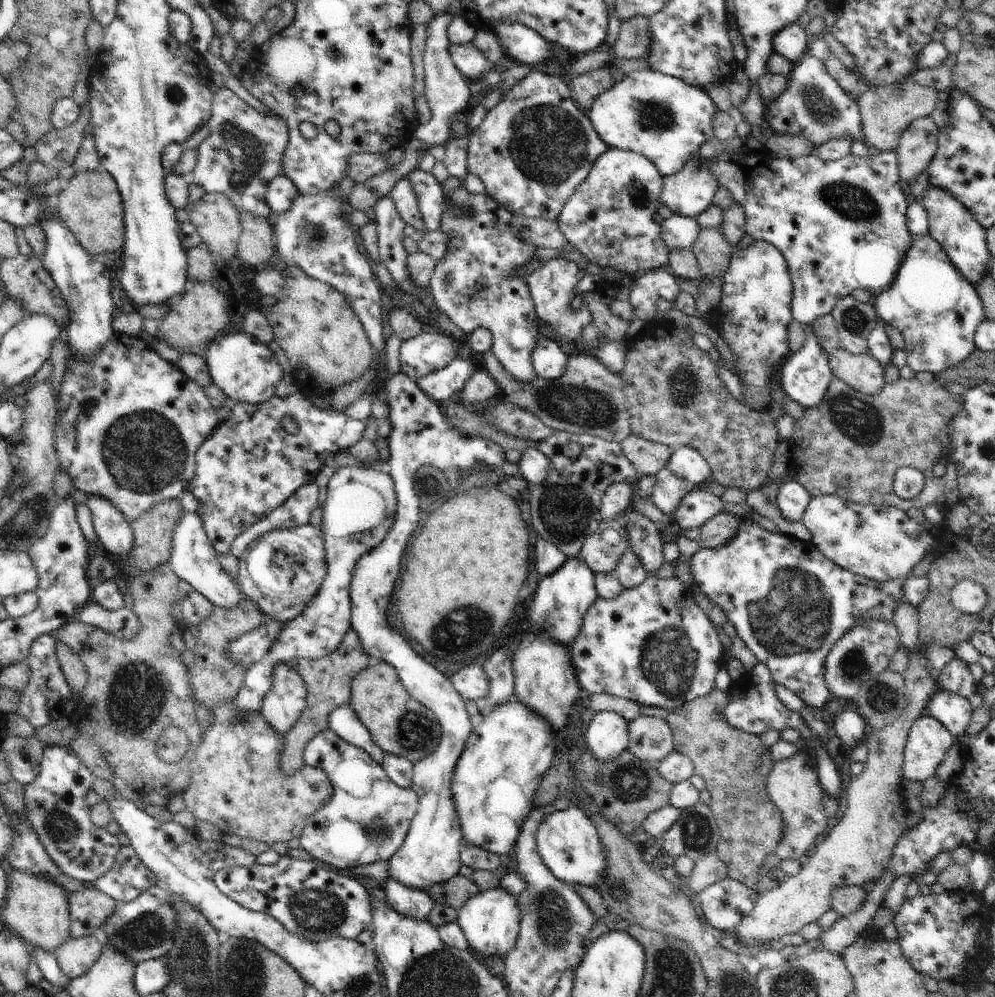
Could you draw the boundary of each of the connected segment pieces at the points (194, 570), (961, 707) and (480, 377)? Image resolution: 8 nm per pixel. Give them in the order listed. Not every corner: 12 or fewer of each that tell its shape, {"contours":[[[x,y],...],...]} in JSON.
{"contours":[[[198,512],[172,536],[169,564],[214,605],[245,597],[218,561]],[[942,688],[926,713],[956,739],[966,733],[972,711],[966,697]],[[481,366],[460,392],[465,408],[498,396],[497,382]]]}

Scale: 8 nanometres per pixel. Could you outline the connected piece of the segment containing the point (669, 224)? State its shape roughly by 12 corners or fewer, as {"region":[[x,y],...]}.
{"region":[[672,213],[661,224],[669,249],[690,249],[699,229],[695,217]]}

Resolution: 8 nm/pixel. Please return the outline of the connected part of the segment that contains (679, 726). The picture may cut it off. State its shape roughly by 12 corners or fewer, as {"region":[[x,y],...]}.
{"region":[[727,692],[673,710],[675,751],[706,782],[727,878],[752,889],[785,822],[760,735]]}

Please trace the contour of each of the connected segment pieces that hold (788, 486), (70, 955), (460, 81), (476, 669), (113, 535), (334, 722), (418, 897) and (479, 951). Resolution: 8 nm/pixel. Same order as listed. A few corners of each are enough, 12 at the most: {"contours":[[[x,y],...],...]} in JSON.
{"contours":[[[794,478],[780,481],[772,495],[781,515],[798,522],[810,502]],[[98,934],[70,938],[54,953],[74,980],[96,964]],[[448,11],[427,26],[423,65],[432,116],[414,136],[433,147],[471,97],[449,53]],[[482,662],[452,674],[450,680],[466,702],[489,693]],[[88,495],[95,533],[119,560],[135,546],[132,525],[108,499]],[[349,702],[330,713],[329,727],[378,764],[385,752]],[[390,878],[387,905],[404,917],[427,920],[435,905],[427,892]],[[490,889],[458,911],[470,952],[504,957],[521,926],[517,896]]]}

